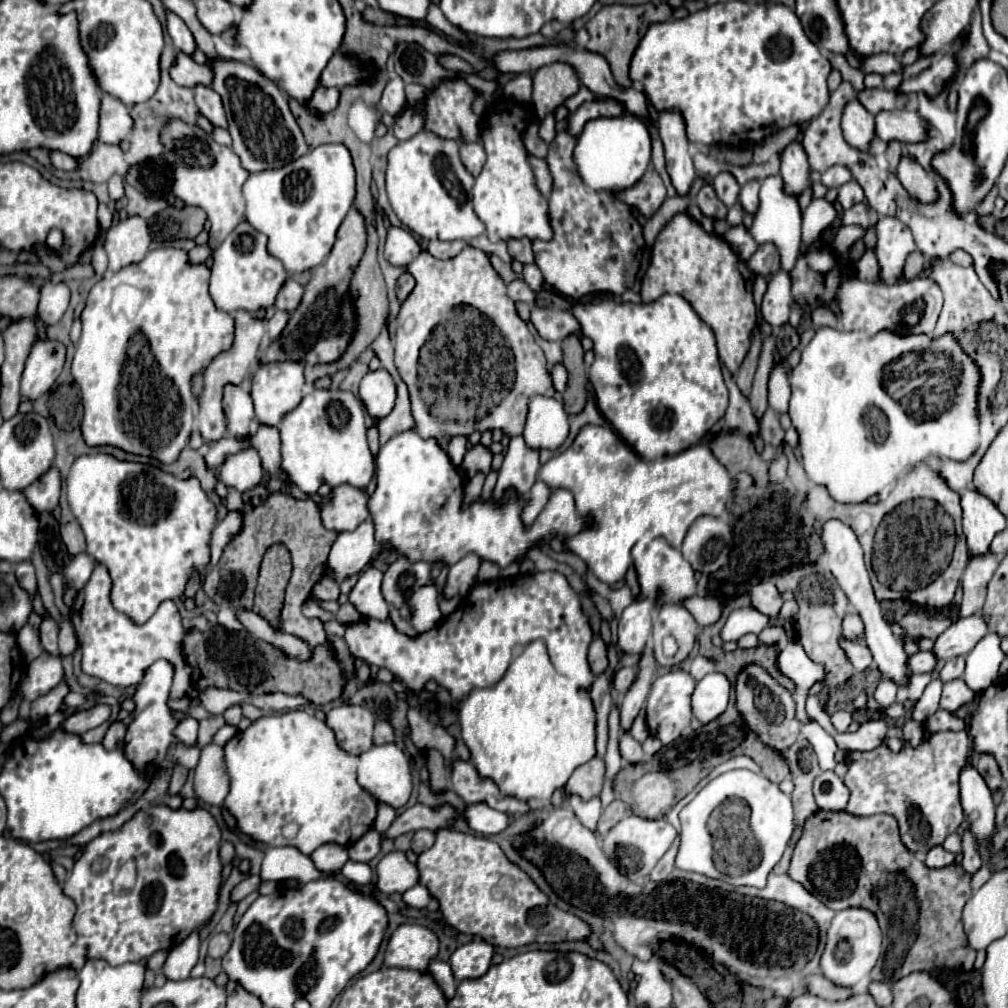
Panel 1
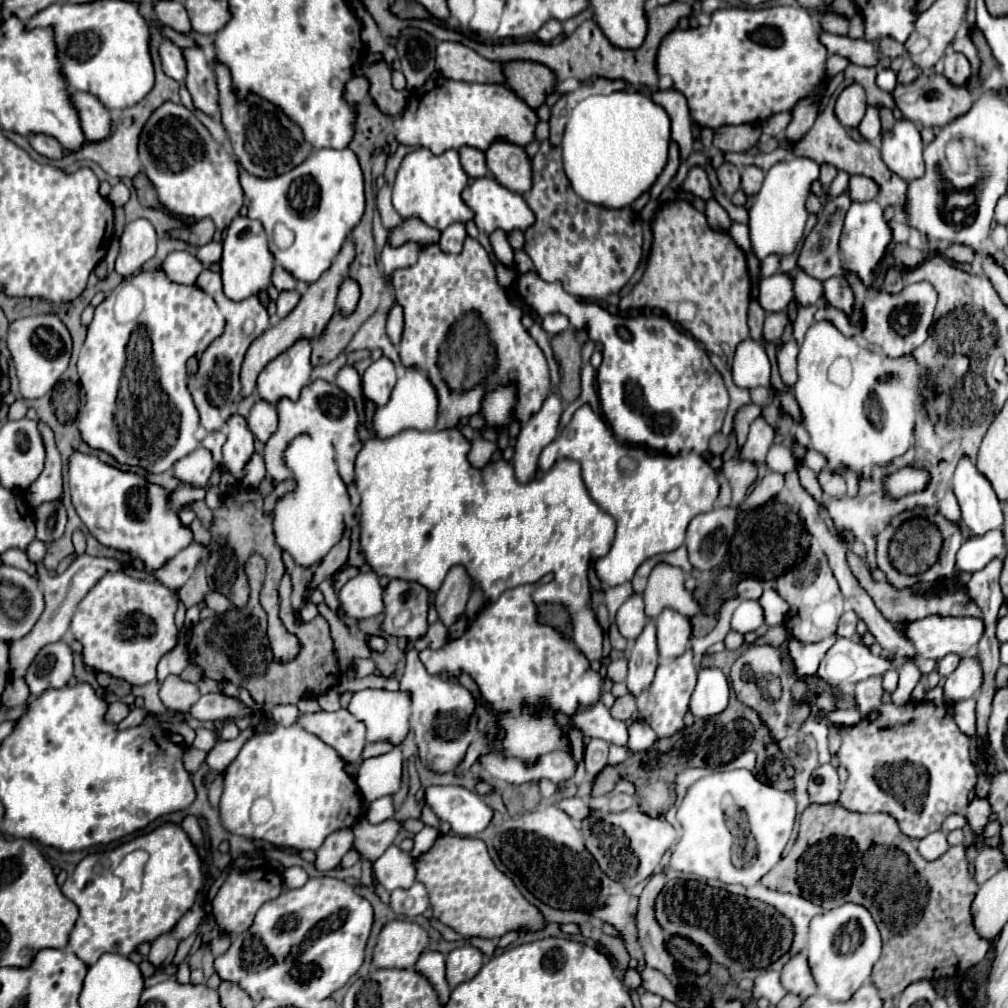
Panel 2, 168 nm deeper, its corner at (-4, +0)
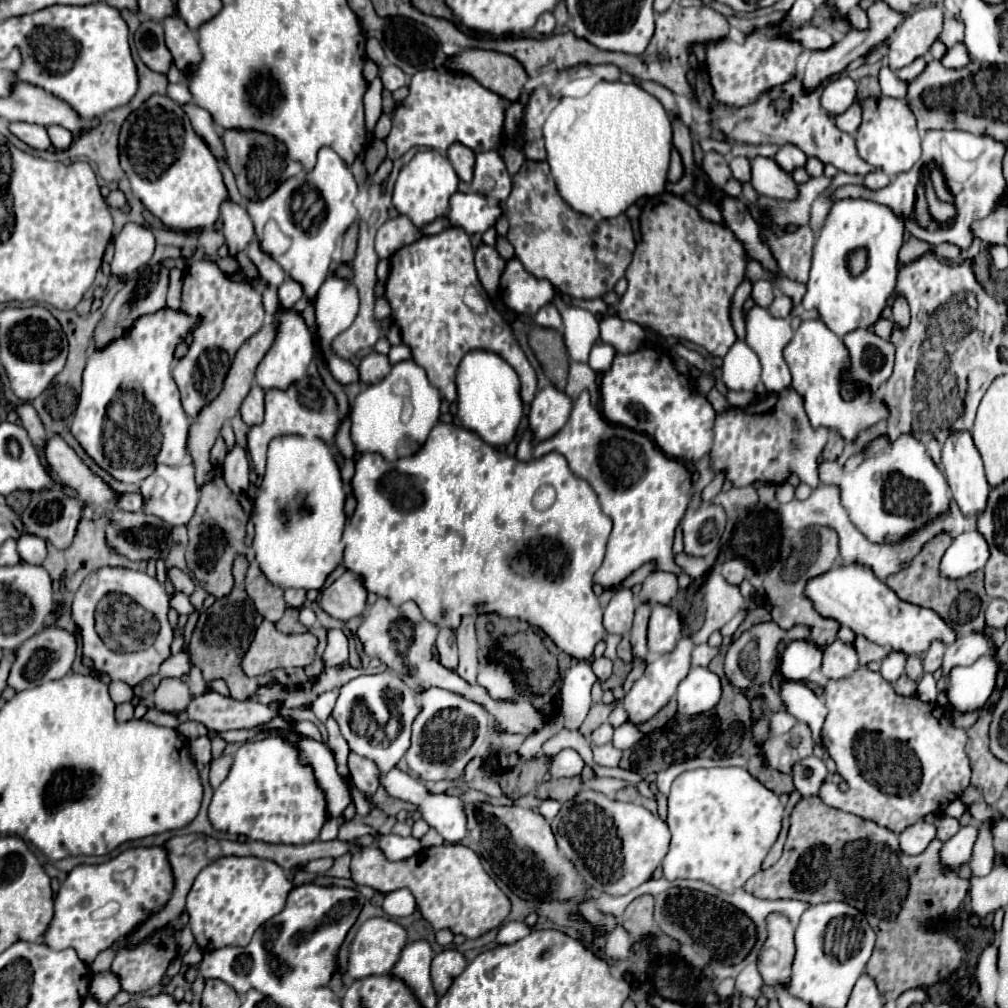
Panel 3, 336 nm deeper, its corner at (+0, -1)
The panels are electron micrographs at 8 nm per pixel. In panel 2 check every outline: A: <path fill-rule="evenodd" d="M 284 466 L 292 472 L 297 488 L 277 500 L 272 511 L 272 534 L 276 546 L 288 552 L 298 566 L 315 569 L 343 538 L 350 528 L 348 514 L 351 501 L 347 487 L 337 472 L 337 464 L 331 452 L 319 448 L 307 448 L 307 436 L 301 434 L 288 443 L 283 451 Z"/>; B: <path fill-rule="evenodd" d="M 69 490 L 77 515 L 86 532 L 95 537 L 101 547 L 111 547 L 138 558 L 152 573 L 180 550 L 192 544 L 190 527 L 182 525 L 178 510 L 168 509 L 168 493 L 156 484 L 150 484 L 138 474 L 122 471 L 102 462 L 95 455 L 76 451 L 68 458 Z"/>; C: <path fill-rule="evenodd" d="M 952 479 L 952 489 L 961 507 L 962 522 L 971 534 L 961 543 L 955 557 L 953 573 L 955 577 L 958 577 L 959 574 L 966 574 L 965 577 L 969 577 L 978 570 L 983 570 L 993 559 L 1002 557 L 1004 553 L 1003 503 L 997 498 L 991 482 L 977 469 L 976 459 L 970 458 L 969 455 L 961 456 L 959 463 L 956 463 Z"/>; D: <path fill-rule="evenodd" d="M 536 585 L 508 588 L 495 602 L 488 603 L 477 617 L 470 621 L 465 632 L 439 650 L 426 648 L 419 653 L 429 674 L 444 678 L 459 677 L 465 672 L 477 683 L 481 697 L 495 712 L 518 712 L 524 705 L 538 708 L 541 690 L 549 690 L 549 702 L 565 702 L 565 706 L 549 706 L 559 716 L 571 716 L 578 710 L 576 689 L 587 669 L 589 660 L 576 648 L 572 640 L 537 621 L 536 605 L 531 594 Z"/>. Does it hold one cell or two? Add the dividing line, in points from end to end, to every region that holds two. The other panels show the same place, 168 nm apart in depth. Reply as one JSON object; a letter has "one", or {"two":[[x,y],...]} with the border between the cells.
{"A":"one","B":"one","C":{"two":[[1001,529],[994,528],[982,534],[971,535]]},"D":"one"}

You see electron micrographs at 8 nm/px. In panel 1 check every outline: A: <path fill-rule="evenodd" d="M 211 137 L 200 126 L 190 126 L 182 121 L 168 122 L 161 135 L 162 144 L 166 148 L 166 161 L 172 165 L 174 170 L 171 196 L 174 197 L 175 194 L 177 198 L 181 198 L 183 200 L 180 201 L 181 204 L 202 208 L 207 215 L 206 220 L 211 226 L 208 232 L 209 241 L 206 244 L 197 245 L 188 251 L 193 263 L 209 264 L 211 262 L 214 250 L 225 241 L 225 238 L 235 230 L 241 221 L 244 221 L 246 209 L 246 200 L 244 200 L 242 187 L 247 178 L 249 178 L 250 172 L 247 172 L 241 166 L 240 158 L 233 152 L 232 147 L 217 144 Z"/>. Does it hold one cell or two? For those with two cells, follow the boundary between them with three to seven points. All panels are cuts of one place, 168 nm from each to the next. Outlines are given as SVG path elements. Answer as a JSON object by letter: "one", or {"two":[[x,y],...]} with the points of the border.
{"A":"one"}

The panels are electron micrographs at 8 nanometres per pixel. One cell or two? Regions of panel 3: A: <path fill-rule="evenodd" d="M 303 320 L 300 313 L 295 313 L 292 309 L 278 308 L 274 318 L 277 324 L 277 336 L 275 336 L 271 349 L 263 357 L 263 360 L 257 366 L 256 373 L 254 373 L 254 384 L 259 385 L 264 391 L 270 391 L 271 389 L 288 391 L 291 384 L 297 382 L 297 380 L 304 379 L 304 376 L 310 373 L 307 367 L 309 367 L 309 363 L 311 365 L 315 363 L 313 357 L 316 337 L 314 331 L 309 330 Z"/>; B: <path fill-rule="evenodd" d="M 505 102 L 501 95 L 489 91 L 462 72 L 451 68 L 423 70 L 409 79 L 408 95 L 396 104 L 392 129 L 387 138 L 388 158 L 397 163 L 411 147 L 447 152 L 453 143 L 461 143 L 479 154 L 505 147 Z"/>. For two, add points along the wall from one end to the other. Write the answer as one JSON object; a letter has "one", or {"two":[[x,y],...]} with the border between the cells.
{"A":"one","B":"one"}

